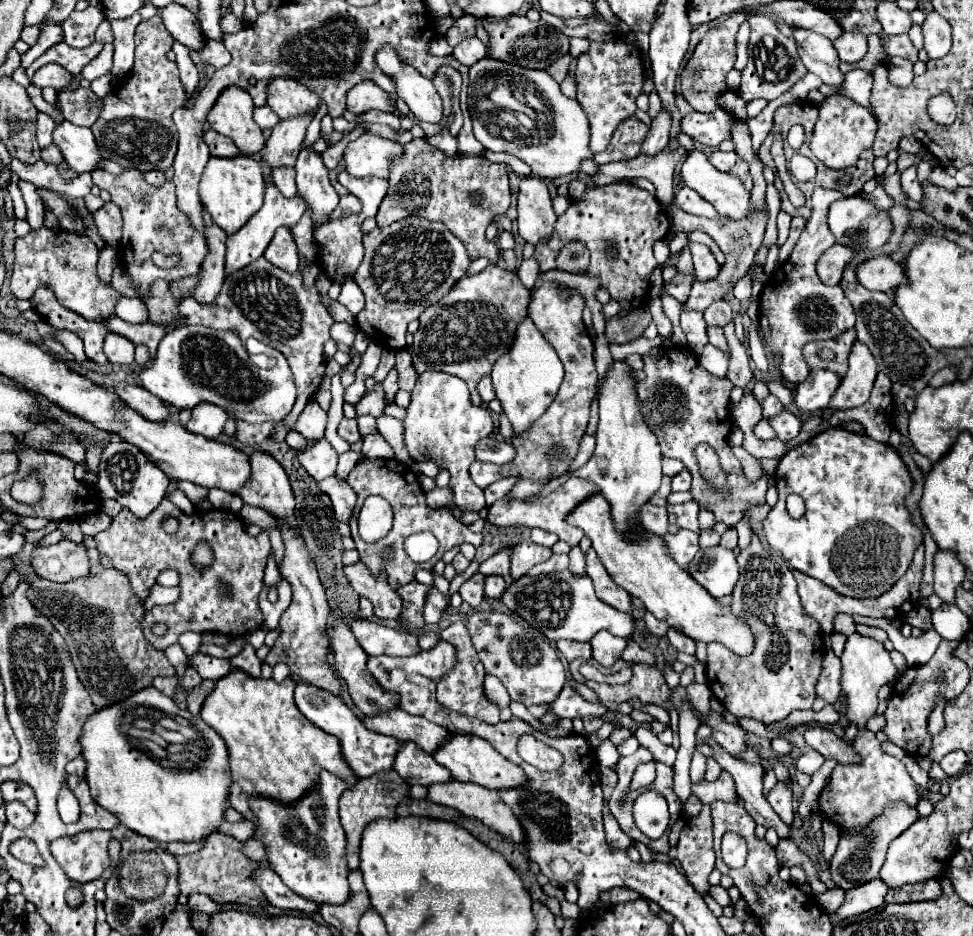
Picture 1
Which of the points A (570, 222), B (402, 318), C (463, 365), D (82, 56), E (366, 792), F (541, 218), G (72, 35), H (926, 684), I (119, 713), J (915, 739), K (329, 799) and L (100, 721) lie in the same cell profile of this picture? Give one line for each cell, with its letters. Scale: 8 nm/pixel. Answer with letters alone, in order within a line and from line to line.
A
B
C
D
E
F
G
H J
I L
K

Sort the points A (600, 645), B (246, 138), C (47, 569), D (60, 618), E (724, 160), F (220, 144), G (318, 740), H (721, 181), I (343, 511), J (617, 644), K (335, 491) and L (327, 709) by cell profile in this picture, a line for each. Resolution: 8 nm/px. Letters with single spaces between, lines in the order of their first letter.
A J
B
C
D
E
F
G
H
I K
L

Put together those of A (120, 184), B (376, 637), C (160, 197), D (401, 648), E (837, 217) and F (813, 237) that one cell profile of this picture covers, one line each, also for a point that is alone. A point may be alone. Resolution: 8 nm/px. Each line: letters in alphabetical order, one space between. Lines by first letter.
A C
B D
E
F

